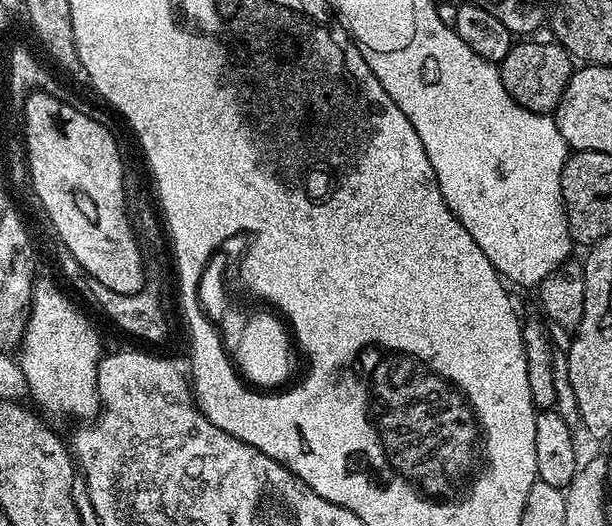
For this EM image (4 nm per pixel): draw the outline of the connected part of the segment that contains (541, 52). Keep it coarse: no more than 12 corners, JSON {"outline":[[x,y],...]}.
{"outline":[[555,40],[517,41],[498,63],[519,106],[551,115],[574,73]]}

